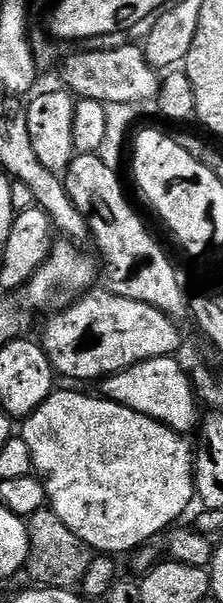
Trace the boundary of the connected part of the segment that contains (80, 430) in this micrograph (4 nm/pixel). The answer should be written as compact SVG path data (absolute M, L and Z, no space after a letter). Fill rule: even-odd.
M63 390L53 392L38 408L22 423L21 437L25 444L29 444L29 452L33 456L33 467L43 483L46 501L50 509L54 510L57 516L61 516L61 524L72 530L82 542L91 547L92 551L100 555L118 556L126 550L138 551L146 547L150 538L155 538L159 533L170 531L176 525L175 522L187 510L187 505L196 501L195 493L195 458L193 457L193 446L187 443L188 439L182 434L176 434L162 422L153 420L141 412L133 412L133 408L122 406L120 402L111 402L102 396L90 398L87 394L78 394L75 390Z

